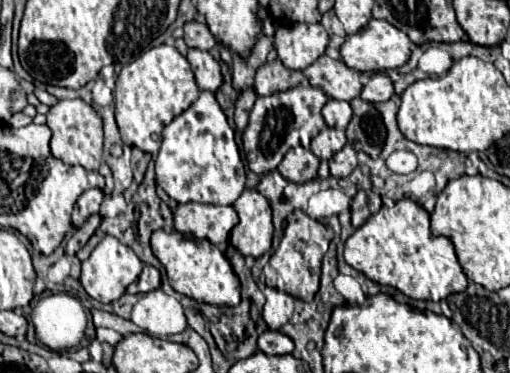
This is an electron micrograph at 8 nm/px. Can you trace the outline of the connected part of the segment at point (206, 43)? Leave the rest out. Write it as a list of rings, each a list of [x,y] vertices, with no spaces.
[[[193,20],[185,24],[185,42],[189,48],[199,48],[199,50],[211,50],[217,42],[213,38],[213,34],[209,32],[207,24]]]

